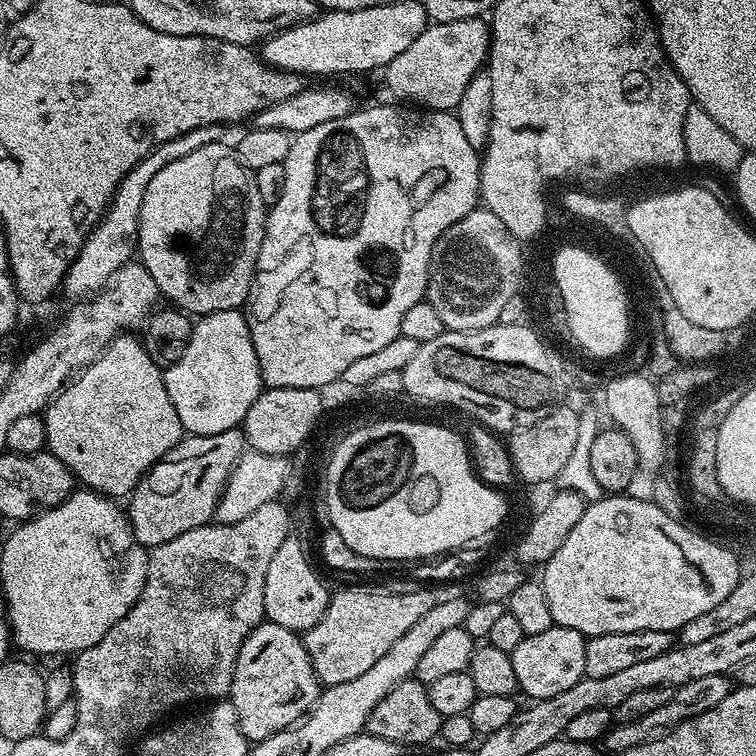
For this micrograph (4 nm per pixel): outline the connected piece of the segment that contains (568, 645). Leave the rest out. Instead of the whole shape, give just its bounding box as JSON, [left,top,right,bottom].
[510,626,586,701]

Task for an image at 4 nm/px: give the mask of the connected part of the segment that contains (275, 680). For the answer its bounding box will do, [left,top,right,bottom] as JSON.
[230,622,321,741]

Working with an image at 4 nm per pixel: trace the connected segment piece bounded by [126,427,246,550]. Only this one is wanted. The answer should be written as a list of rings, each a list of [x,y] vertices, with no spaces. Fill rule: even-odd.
[[[239,427],[209,436],[185,435],[172,449],[171,458],[159,460],[127,497],[128,526],[135,540],[151,550],[170,542],[170,538],[178,538],[178,534],[186,534],[186,530],[209,523],[216,515],[232,467],[245,451],[246,441]]]

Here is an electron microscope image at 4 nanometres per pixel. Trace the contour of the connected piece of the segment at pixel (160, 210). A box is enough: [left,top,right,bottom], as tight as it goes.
[136,142,266,318]

